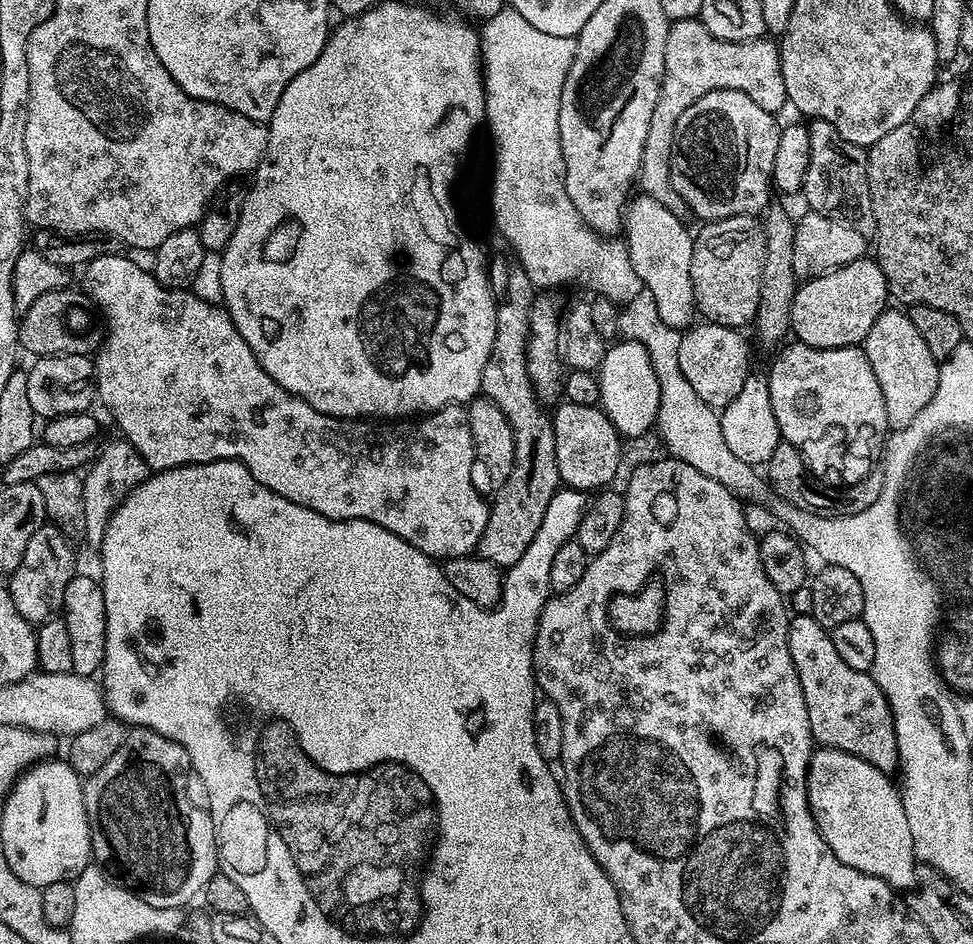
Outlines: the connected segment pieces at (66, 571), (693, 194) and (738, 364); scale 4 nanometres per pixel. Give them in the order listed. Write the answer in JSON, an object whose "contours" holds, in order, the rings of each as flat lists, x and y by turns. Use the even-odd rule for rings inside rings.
{"contours":[[[46,522,34,530,26,551,22,553,22,566,7,577,6,587,10,598,14,598,18,614,22,614,28,624,38,626,63,609,66,586,70,586,70,578,77,571,76,556,70,545,69,538,63,532,53,523]],[[714,90,710,94,706,94,702,98,698,98,698,102,694,102,694,106,690,106,682,114,682,118,678,118,678,122,674,126,674,134,672,135,672,153,670,154,670,162,668,169,670,170,670,182,674,186,674,190,684,200,685,209,700,219,700,222,711,222,714,220,725,220,728,216,756,216,763,213,770,203,769,190,773,187,772,171,774,170,774,153,778,150,778,138,780,137,780,128,776,124,777,117,773,113,762,110,762,106,758,106,758,102,754,102,750,98,746,98,746,94,742,94,738,90]],[[700,322,689,327,680,337,678,346,678,364,686,382,694,386,694,394,702,398,710,407,723,410,727,404,738,398,746,378,750,375,748,368,748,344,744,341,743,331],[697,327,697,328,696,328]]]}

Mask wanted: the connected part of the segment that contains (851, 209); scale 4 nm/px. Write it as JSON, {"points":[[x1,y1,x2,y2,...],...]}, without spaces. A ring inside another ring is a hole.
{"points":[[812,120,807,125,810,134,810,166,806,170,802,200,811,211,834,218,862,234,875,237,876,223,872,195,868,185,868,154,854,142,846,142,834,126,825,120]]}

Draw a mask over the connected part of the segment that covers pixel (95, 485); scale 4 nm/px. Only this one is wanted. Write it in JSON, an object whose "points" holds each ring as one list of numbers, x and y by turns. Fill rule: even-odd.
{"points":[[116,438,113,444,108,444,105,448,101,447,99,449,96,459,92,461,90,467,82,476,82,499,86,512,83,543,88,543,92,550,99,549,113,510,124,501,133,488,137,488,139,484,148,479,149,475,148,465,134,450,134,446,130,446,128,440]]}

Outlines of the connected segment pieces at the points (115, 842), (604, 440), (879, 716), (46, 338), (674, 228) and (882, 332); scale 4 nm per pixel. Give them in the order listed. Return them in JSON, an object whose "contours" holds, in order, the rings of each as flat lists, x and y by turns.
{"contours":[[[133,727,129,731,128,737,122,742,122,746,118,746,118,750,114,750,114,755,106,761,106,766,102,766,102,770,98,770,94,775,83,781,84,801,86,802,86,814,92,831,92,855,95,863,99,864,117,884,121,884,126,890,130,890,134,894,138,894,138,898,142,898,142,902,150,902,150,906,184,908,195,896,197,899,203,893,204,887,210,882,210,878,217,875,218,872,216,831,212,825,212,818,207,812,198,810,198,806,193,806,190,798,186,798,184,778,189,771,188,755,182,746,178,746,178,742,174,742,149,728]],[[567,402,557,403,556,406,551,418,561,485,585,494,611,485,608,483,620,472,622,435,619,430,600,406,578,406]],[[793,615,788,621,788,645,790,658,794,658,794,670,802,686,802,698,806,702,806,714,810,718,812,739,819,747,837,748,846,754,854,754,870,766,892,774,900,767,900,751,896,741,896,730,888,699,882,694,878,682,869,673,846,666,832,641,832,633,818,623,813,616]],[[69,286,42,294,34,306,30,306,18,320,18,344,21,349,42,356,91,357,104,342,106,321,87,291,75,292]],[[640,194,629,203,624,217,623,235,628,235,626,247,630,266,654,298,658,314,666,326,687,329,697,315,696,299,690,282,690,258,692,257,693,233,684,229,681,217,662,202]],[[896,306,885,307,878,322,870,326,870,334,866,334,862,347,874,370,874,378,878,378,878,386,882,386,882,402,886,402,888,427,892,432,897,432,910,426,926,402,934,398,940,364,934,354,930,354,930,349,926,347,922,334,918,334,914,322,910,322,907,311,892,307]]]}

